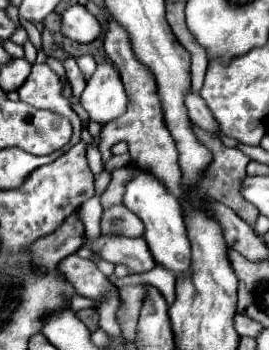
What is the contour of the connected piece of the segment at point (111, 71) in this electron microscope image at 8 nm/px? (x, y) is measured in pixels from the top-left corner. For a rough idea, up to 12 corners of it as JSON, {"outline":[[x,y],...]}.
{"outline":[[111,62],[97,64],[81,106],[99,124],[125,112],[127,96]]}

